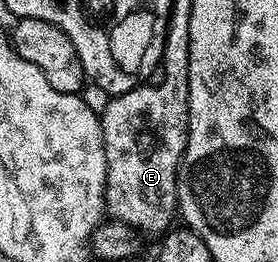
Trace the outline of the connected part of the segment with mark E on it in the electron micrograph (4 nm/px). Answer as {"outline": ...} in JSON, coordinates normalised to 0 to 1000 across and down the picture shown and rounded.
{"outline":[[[658,145],[594,160],[590,218],[583,229],[583,275],[590,290],[576,302],[565,332],[532,332],[547,324],[507,324],[486,332],[475,347],[457,347],[435,363],[392,374],[388,397],[378,401],[374,424],[356,427],[360,489],[367,492],[367,538],[381,569],[381,721],[374,725],[374,786],[385,817],[399,824],[414,847],[450,851],[450,859],[478,866],[507,901],[561,897],[586,901],[590,885],[622,863],[626,840],[640,821],[633,782],[633,664],[647,653],[647,607],[662,592],[669,569],[669,538],[676,534],[676,187]]]}

